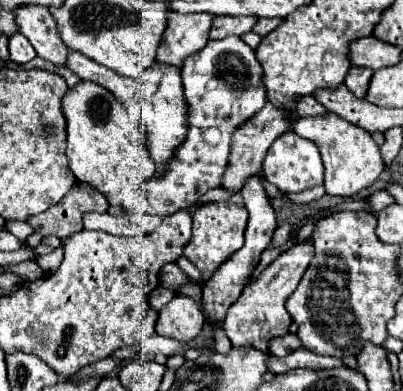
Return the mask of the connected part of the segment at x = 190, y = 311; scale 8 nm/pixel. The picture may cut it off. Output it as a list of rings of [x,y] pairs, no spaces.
[[[176,294],[158,314],[156,332],[180,342],[194,338],[204,326],[204,314],[196,302],[184,294]]]

